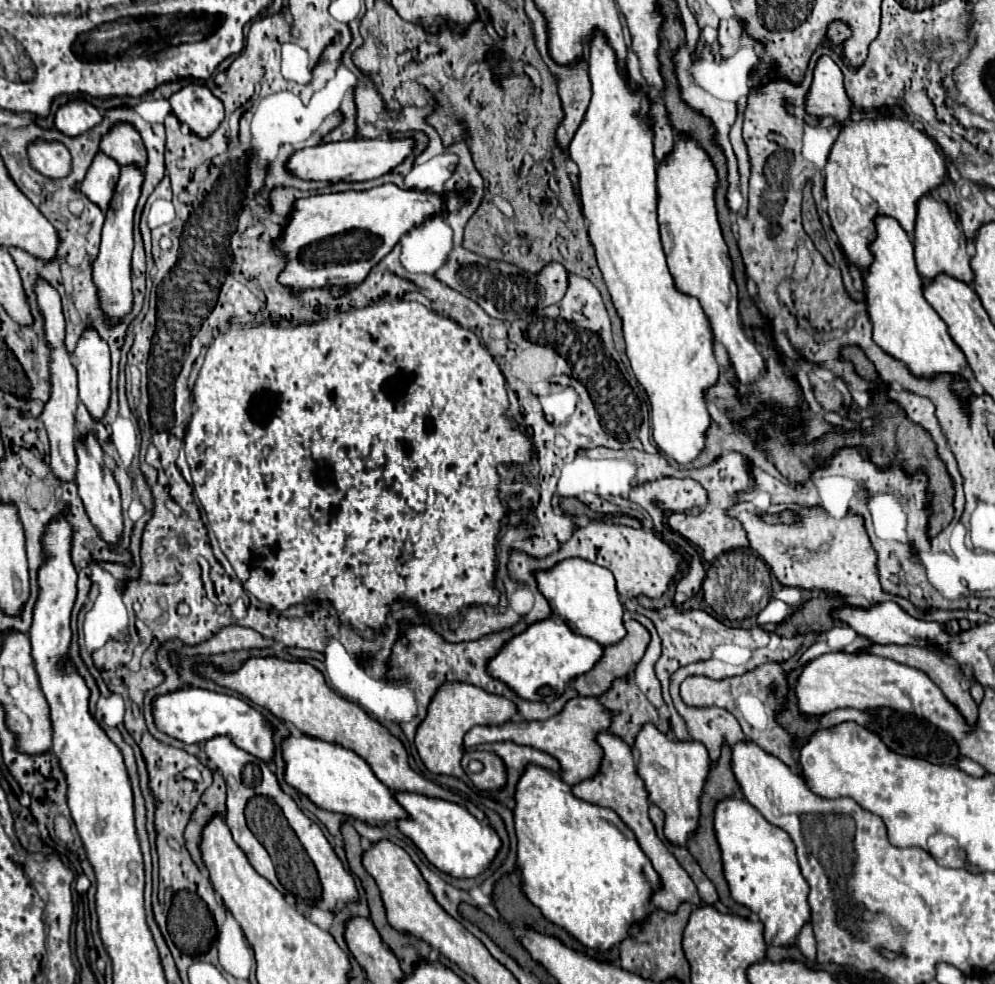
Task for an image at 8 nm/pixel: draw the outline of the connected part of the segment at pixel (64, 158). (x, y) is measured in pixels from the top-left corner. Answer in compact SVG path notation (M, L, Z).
M35 139L29 143L29 161L45 177L65 177L71 171L69 149L59 141Z

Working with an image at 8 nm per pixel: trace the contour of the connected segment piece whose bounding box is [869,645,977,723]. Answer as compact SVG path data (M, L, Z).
M873 645L869 647L869 651L925 671L969 723L977 721L977 703L973 701L969 691L961 687L961 669L945 663L945 659L941 659L941 655L937 655L935 651L917 645Z

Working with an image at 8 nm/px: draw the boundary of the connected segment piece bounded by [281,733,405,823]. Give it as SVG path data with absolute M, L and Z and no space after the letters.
M287 735L281 739L281 753L285 761L283 779L299 793L307 795L317 807L335 811L341 815L351 815L359 821L391 823L405 817L403 807L393 799L389 787L385 787L371 767L351 749L345 749L337 743L329 743L319 737Z

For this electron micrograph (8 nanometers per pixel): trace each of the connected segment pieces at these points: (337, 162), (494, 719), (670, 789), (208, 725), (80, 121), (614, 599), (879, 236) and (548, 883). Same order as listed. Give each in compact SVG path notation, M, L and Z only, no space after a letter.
M357 139L357 141L337 141L321 143L295 151L287 163L285 171L303 181L369 181L389 173L399 165L413 149L413 139Z
M447 681L437 689L433 695L433 701L429 703L427 715L417 727L415 733L415 747L417 753L423 761L423 765L431 773L441 773L441 775L453 775L469 783L469 777L463 773L459 761L465 753L463 749L463 735L473 727L473 725L499 725L509 721L517 713L515 705L499 695L491 695L483 689L477 689L475 685L465 685L457 681Z
M645 723L635 735L633 749L639 753L637 773L645 781L649 801L665 813L665 837L673 845L685 845L687 837L697 829L699 797L709 771L709 755L699 741L673 741L657 725Z
M181 687L165 695L155 695L151 705L153 705L153 719L157 729L167 733L173 739L199 745L211 737L225 735L233 741L233 745L237 745L239 749L259 759L271 761L273 757L275 745L273 745L271 729L265 723L265 717L239 697L233 697L227 693L215 693L207 689L197 689L197 687Z
M71 99L55 113L55 127L69 137L81 135L101 121L101 113L85 99Z
M571 557L553 565L553 569L535 571L537 587L541 595L549 601L553 615L561 617L573 633L589 637L599 645L607 647L623 639L623 605L619 603L613 573L605 567L593 565L591 561L581 561L579 557Z
M875 217L875 239L869 243L869 251L873 253L873 261L869 269L863 271L865 281L865 301L867 315L873 325L873 341L887 351L891 357L901 359L913 375L933 377L935 373L955 373L961 377L953 389L965 397L971 393L969 383L963 377L965 355L951 341L947 333L945 321L937 315L937 311L927 303L921 291L921 275L915 267L913 241L901 229L901 225L893 217Z
M529 765L515 785L515 835L517 835L517 865L515 873L527 899L555 925L569 931L585 947L607 951L627 937L631 923L641 923L649 915L651 893L659 887L659 875L649 865L635 835L607 807L573 797L571 787L557 775Z

